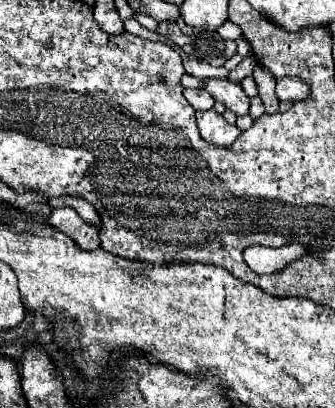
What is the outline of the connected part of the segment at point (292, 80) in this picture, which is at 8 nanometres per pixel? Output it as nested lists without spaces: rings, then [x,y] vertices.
[[[284,77],[276,81],[276,95],[280,101],[298,101],[308,95],[308,85],[296,77]]]

